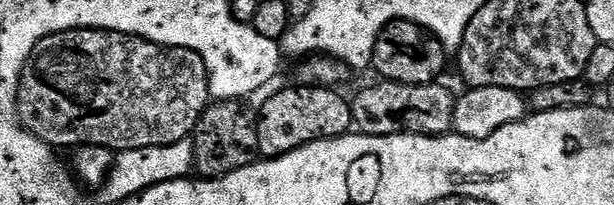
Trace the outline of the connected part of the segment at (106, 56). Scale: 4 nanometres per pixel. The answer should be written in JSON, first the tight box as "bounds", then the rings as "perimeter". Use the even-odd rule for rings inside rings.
{"bounds":[18,29,211,153],"perimeter":[[[75,29],[44,37],[34,46],[18,82],[18,119],[37,139],[55,149],[106,147],[117,153],[189,140],[211,102],[208,69],[196,52],[161,47],[119,31]]]}

